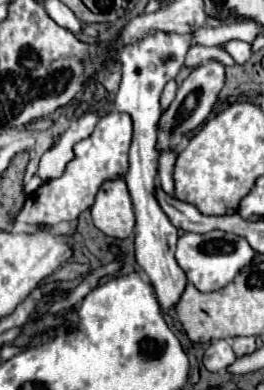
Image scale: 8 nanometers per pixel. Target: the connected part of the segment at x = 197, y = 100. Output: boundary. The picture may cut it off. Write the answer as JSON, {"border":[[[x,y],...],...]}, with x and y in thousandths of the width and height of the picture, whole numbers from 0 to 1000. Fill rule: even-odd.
{"border":[[[788,154],[788,159],[758,164],[742,179],[727,179],[727,190],[674,226],[674,241],[652,256],[644,277],[629,277],[629,287],[614,287],[614,297],[606,297],[598,390],[614,390],[614,379],[674,379],[689,369],[689,359],[705,354],[705,344],[727,338],[735,328],[750,328],[788,303],[803,272],[826,256],[841,221],[848,221],[848,164],[841,159]]]}

